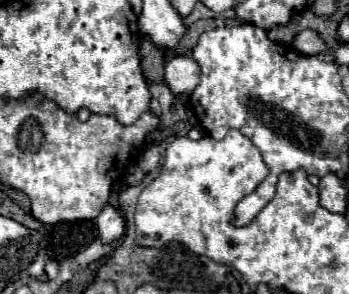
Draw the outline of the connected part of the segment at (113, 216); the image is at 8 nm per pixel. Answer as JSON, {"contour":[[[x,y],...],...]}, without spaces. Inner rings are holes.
{"contour":[[[106,204],[102,208],[102,212],[98,214],[96,226],[98,226],[100,240],[104,244],[112,244],[118,238],[122,238],[122,234],[124,234],[124,218],[110,204]]]}

